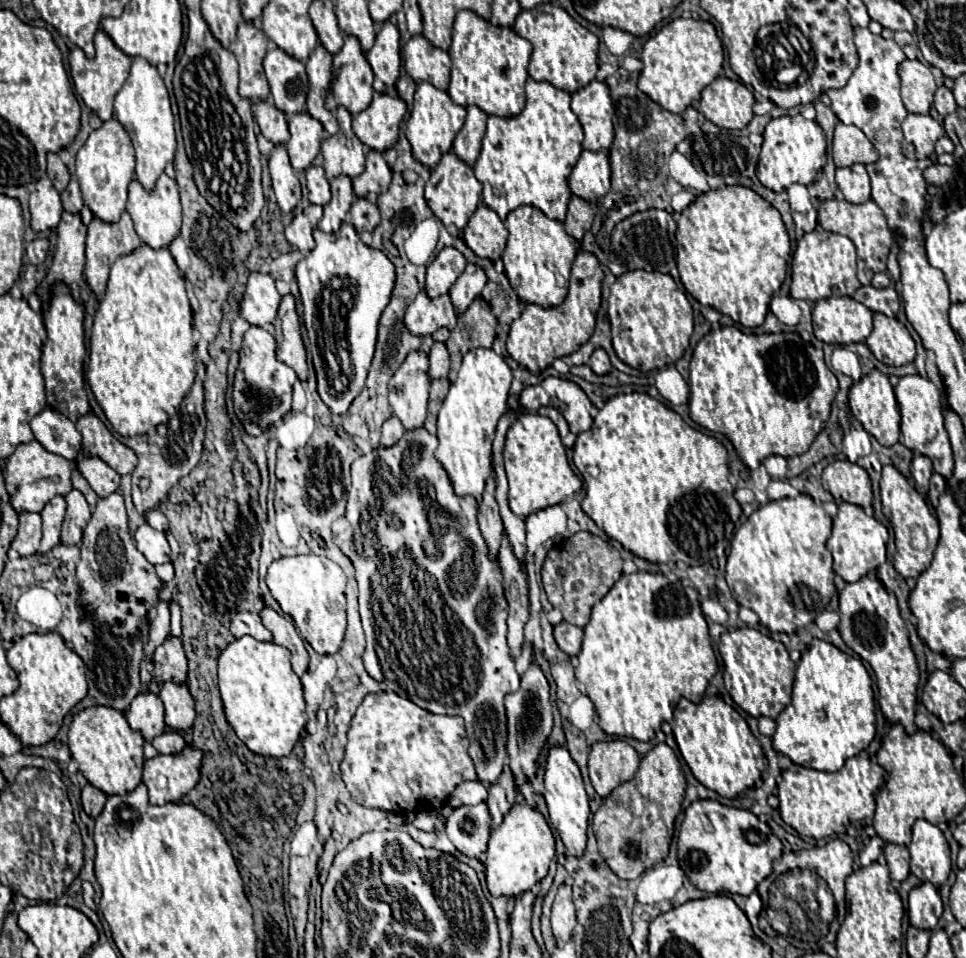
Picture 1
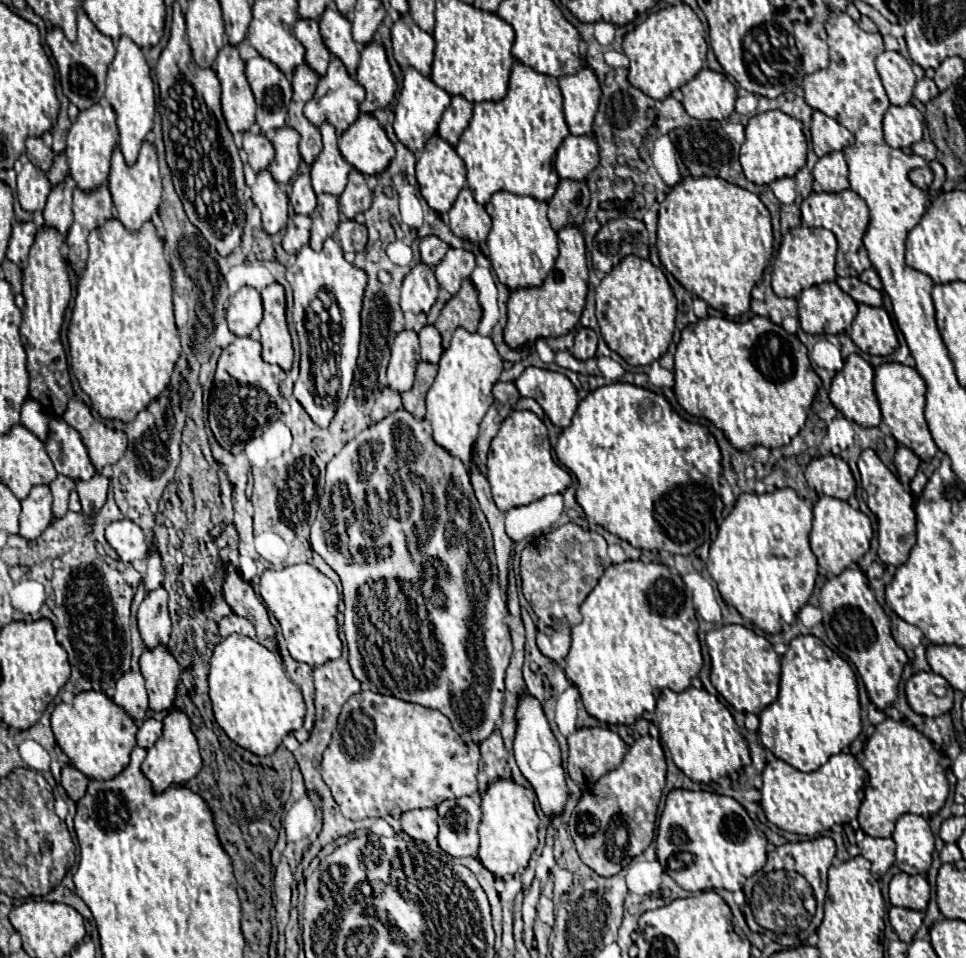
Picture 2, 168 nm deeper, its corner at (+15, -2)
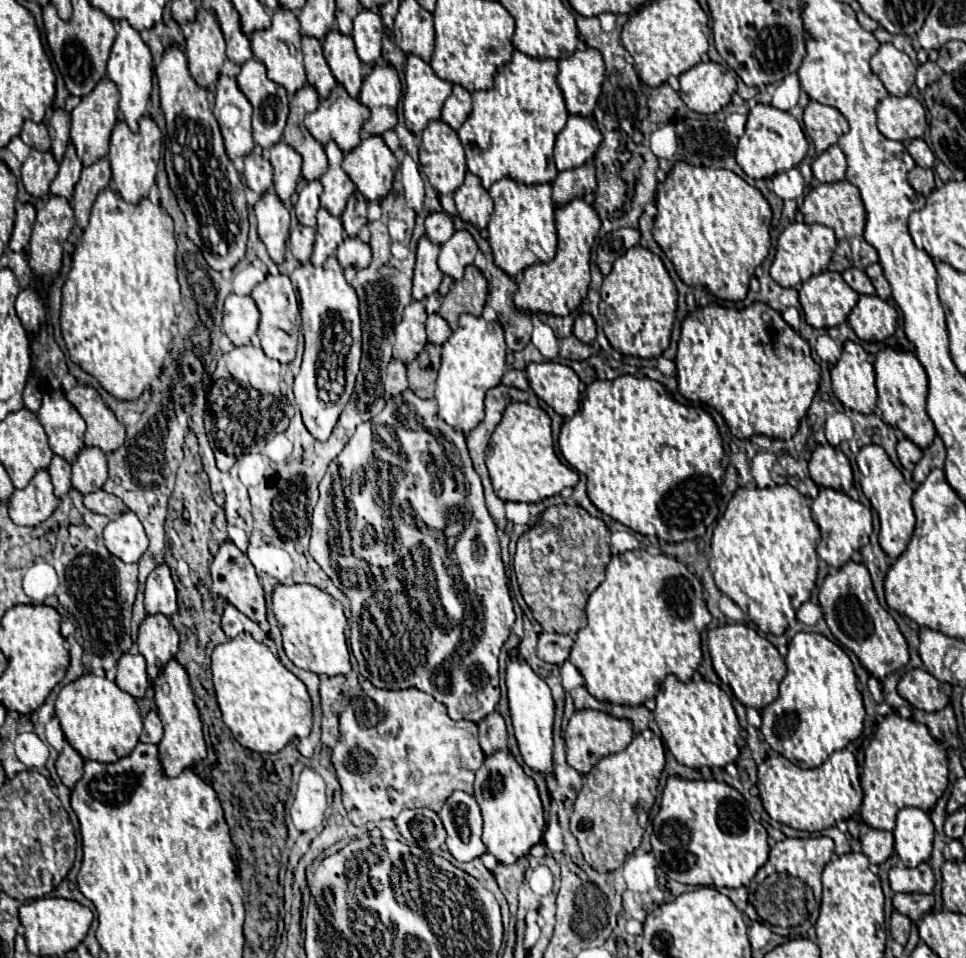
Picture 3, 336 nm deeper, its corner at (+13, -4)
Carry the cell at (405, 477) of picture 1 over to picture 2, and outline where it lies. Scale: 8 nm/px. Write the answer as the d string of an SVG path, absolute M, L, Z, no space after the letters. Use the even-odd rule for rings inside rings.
M400 408L394 414L390 414L388 418L384 418L382 422L372 424L366 432L358 434L352 442L348 442L342 448L340 454L336 454L328 462L328 468L326 468L326 488L324 488L324 496L320 500L318 516L316 516L314 524L312 524L310 544L312 544L314 552L318 552L324 558L324 562L342 580L342 596L345 604L343 611L344 632L348 643L348 661L352 674L362 684L362 690L376 690L376 692L382 692L382 694L388 690L392 696L396 696L396 698L400 698L404 702L412 702L412 704L420 704L420 706L428 706L428 708L440 710L450 720L452 728L460 734L460 738L464 742L468 742L468 744L484 742L484 738L488 738L494 732L494 722L502 714L504 672L508 668L510 654L512 654L510 632L508 632L508 626L504 624L504 616L508 614L508 608L506 608L506 602L504 602L500 586L498 586L498 568L496 568L496 558L494 558L492 534L490 534L490 528L488 528L488 522L486 522L482 510L478 508L478 500L476 500L472 484L470 484L470 474L468 474L466 466L460 460L452 458L446 450L442 450L440 446L434 444L432 428L430 428L430 424L426 420L414 420L404 408ZM336 480L342 486L336 486ZM340 488L346 488L344 494L342 494ZM346 494L350 498L350 506L346 506ZM366 570L368 570L368 576L370 576L372 592L370 594L362 594L362 598L364 598L366 612L370 614L370 622L382 634L380 640L360 640L360 628L364 628L364 624L356 622L356 618L360 618L360 614L358 614L358 590L366 582ZM388 610L394 612L394 614L386 622L386 612ZM396 614L400 614L400 618ZM402 630L406 630L406 634L402 634ZM386 672L388 672L388 676L386 676Z

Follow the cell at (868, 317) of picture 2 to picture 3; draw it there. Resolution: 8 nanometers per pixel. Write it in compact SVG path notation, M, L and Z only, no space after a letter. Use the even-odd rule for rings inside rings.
M860 296L858 304L848 314L848 324L860 340L882 342L894 334L898 312L878 296Z

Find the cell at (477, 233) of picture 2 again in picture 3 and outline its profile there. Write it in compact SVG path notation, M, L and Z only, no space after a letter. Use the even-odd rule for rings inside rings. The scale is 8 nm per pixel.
M468 172L464 184L454 192L454 200L456 200L458 216L462 220L474 224L480 230L488 226L492 214L492 200L488 190L482 188L478 176Z

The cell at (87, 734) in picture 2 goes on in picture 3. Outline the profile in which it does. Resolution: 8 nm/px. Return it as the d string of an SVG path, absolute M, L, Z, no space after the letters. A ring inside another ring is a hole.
M84 674L60 690L56 716L74 750L78 750L82 758L96 762L116 762L118 758L128 756L142 732L142 716L136 700L106 676L102 678L96 674Z

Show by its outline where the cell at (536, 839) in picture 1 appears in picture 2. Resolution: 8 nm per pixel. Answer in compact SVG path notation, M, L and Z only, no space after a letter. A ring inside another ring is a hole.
M500 778L488 786L482 794L482 822L478 826L480 852L478 860L486 870L498 878L508 878L520 868L528 866L528 860L538 844L540 818L534 808L532 792L522 788L510 778Z

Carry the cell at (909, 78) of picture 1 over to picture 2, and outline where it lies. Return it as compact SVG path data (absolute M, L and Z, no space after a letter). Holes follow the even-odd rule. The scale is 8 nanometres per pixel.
M882 52L876 58L876 68L890 98L890 104L908 106L916 84L916 76L910 62L898 52Z

